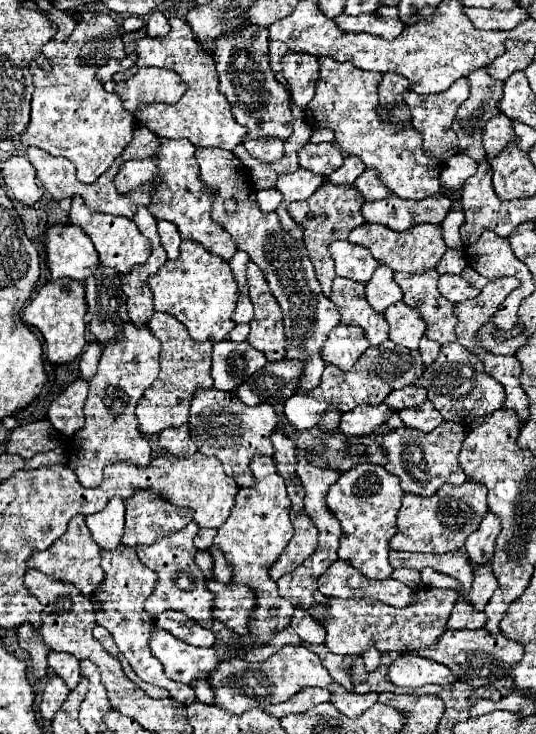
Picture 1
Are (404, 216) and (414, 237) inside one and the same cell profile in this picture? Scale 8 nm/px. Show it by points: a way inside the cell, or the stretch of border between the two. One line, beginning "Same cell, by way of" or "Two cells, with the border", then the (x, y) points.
Two cells, with the border (365, 223), (382, 224), (397, 232), (405, 232), (405, 230), (409, 230), (409, 228), (419, 224), (441, 224)

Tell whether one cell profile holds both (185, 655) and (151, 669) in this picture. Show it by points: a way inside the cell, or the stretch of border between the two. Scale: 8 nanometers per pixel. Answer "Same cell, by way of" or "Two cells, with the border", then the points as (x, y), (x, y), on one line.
Two cells, with the border (156, 625), (153, 628), (152, 638), (149, 642), (151, 652), (163, 665), (167, 678), (193, 687)

